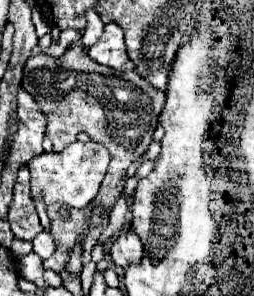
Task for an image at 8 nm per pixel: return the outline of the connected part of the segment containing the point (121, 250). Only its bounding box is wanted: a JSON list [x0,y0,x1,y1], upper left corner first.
[109,232,145,268]

